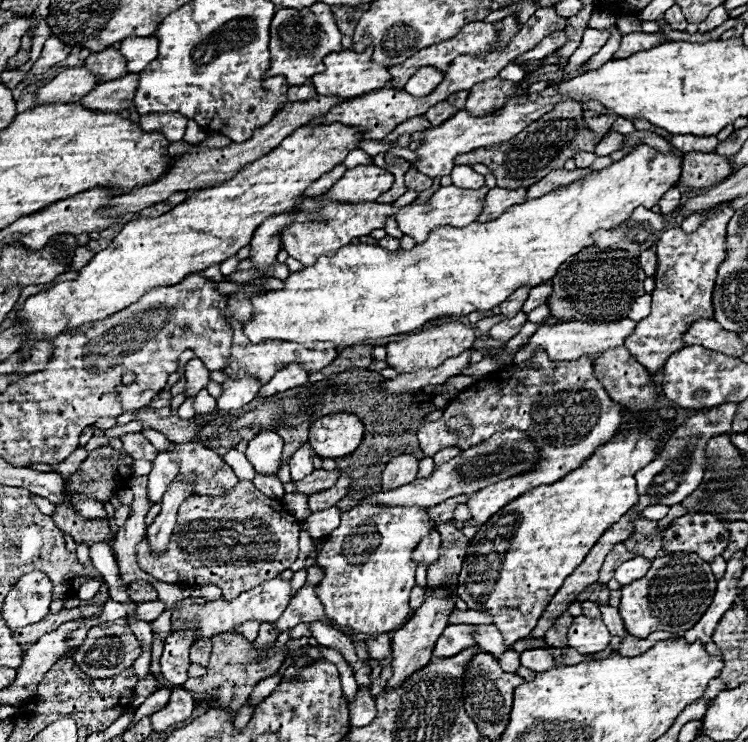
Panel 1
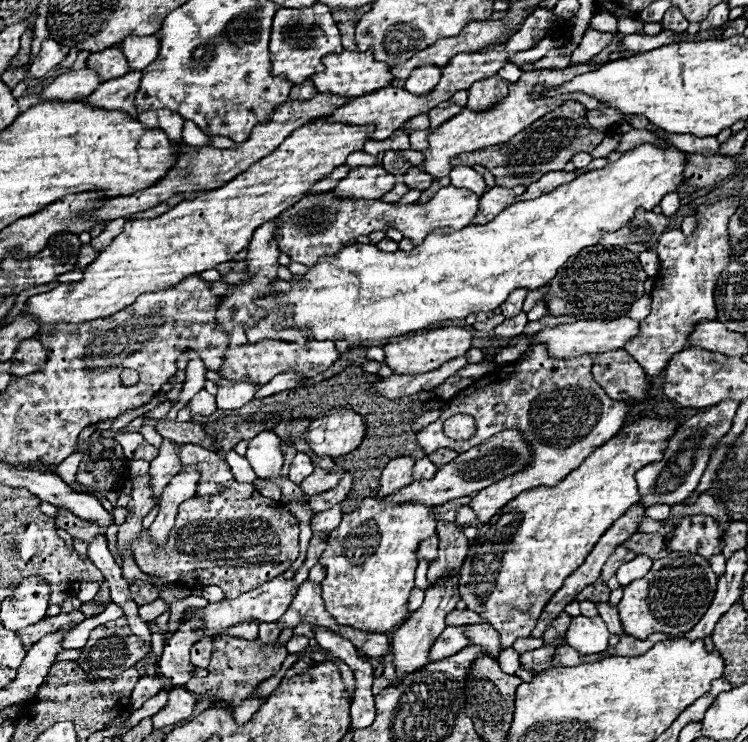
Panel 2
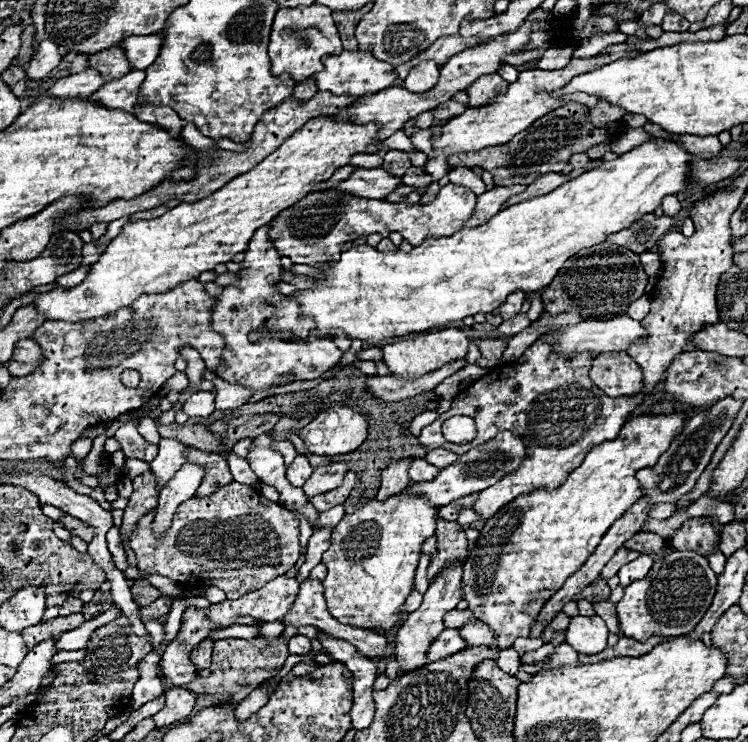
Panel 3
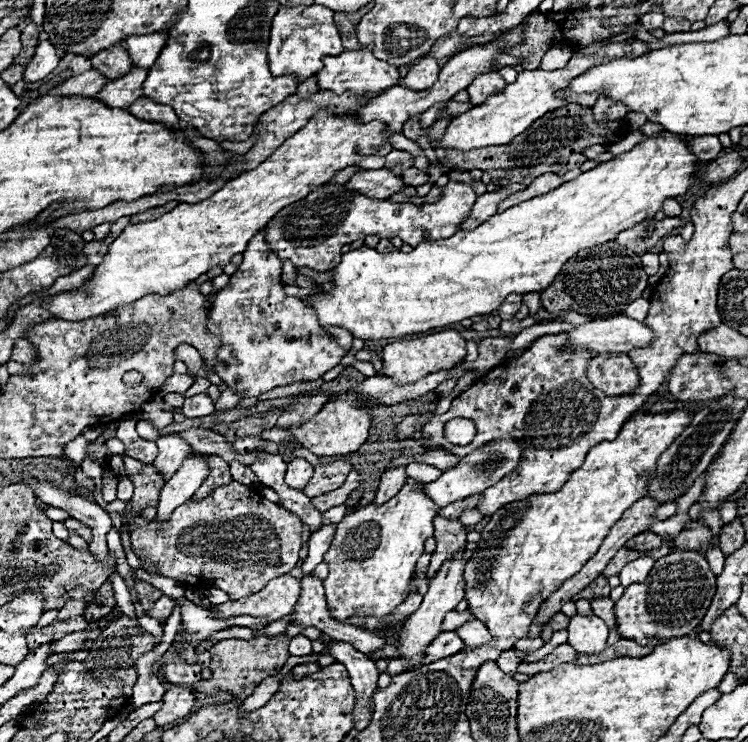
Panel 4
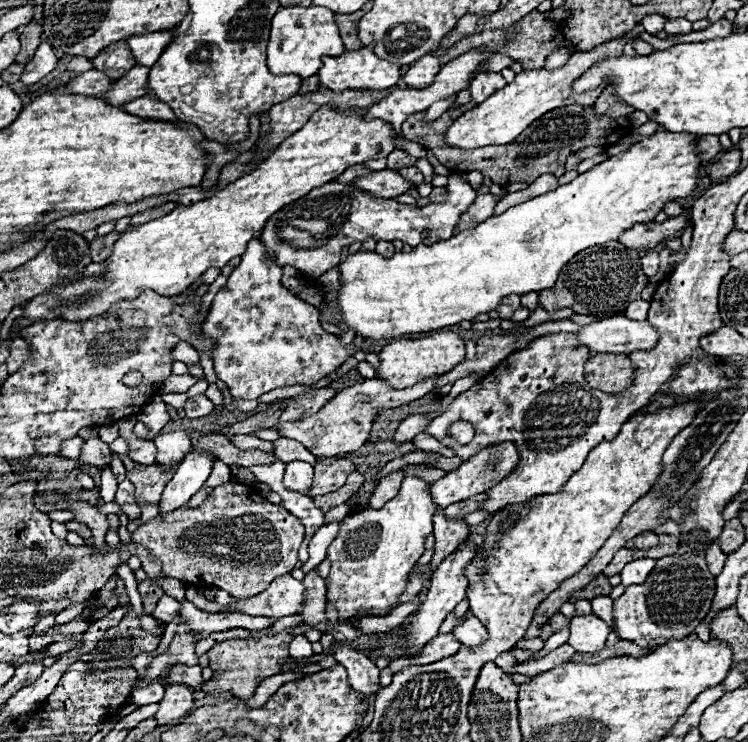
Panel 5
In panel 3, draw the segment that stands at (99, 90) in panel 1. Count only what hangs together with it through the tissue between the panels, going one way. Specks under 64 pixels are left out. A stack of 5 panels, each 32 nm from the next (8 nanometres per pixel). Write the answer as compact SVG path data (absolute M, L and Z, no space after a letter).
M132 70L118 80L106 82L98 92L94 92L90 96L90 100L98 102L106 108L120 108L120 110L132 112L132 108L138 100L138 88L140 88L144 76L146 76L144 70Z

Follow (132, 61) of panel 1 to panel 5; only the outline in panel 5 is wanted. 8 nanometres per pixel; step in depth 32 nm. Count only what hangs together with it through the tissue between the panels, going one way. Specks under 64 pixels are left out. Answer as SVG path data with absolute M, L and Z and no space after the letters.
M172 30L150 32L150 34L128 38L136 64L140 64L140 66L154 64L154 60L158 60L158 56L162 54L162 48L166 48L166 44L170 44L170 36L172 36Z

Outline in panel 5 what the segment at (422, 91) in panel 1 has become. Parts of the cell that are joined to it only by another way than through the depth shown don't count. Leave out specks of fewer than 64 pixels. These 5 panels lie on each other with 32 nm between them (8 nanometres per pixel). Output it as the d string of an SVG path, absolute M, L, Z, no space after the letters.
M426 54L410 64L408 72L404 74L404 82L408 88L426 88L434 82L434 76L440 70L440 58L434 54Z

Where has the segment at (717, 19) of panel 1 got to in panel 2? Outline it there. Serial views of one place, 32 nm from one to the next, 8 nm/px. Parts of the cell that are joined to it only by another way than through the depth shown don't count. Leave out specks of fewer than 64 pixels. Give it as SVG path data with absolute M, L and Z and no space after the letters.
M716 4L708 18L700 22L700 30L710 30L710 28L716 28L716 26L722 26L724 22L728 22L728 12L730 8L726 8L726 4Z

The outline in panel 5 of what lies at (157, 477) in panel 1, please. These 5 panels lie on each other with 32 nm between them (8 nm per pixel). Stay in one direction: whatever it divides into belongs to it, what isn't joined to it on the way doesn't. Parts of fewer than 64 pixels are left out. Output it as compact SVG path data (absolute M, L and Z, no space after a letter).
M176 430L168 434L158 434L154 444L158 448L156 462L164 466L178 464L186 452L190 452L190 432L192 430Z

